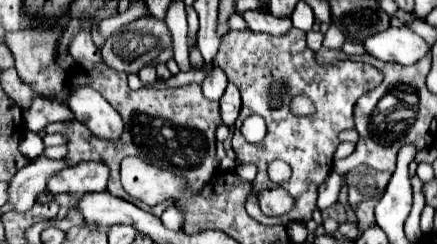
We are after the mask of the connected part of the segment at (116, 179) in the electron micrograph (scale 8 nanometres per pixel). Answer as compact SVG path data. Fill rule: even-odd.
M100 63L94 69L94 77L90 77L90 73L80 67L74 67L70 71L70 75L74 75L74 79L80 79L80 85L92 85L94 89L98 89L104 95L104 99L120 113L124 127L126 127L126 135L116 141L102 141L94 133L86 131L86 125L78 120L47 125L45 131L48 134L66 133L64 135L67 138L68 155L64 159L66 159L68 167L74 167L82 161L106 163L110 167L108 191L122 199L130 197L120 185L120 161L128 155L140 157L142 161L148 161L162 169L168 169L174 175L186 177L186 181L188 181L186 187L192 191L198 191L200 187L204 187L204 183L208 183L208 179L212 179L212 175L218 167L214 133L216 133L216 127L222 125L222 119L220 119L218 103L204 99L201 85L190 83L184 87L162 87L162 89L142 87L138 91L132 91L128 87L126 75L120 71L112 71L104 63ZM168 121L176 123L178 127L194 129L194 131L168 131L168 127L164 127L164 123L168 123Z

